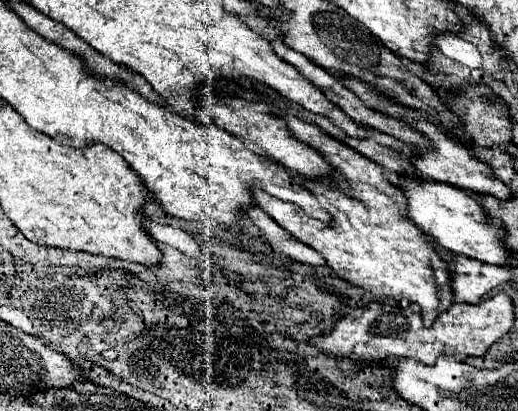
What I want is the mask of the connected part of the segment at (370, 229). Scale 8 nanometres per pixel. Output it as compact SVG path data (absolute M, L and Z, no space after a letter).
M288 113L286 123L300 141L320 151L322 157L326 157L326 161L334 167L354 167L354 175L348 175L354 197L346 197L344 193L326 185L326 181L304 181L304 187L316 191L320 205L332 215L332 225L314 221L306 217L306 213L296 205L274 199L262 191L254 195L258 207L264 209L282 229L294 235L294 239L316 249L326 259L328 267L332 267L342 279L374 295L406 297L408 301L418 303L424 321L432 325L434 317L446 311L454 301L450 287L450 267L408 217L406 197L400 187L390 183L392 179L380 165L346 147L344 143L328 137L318 127L312 127Z

